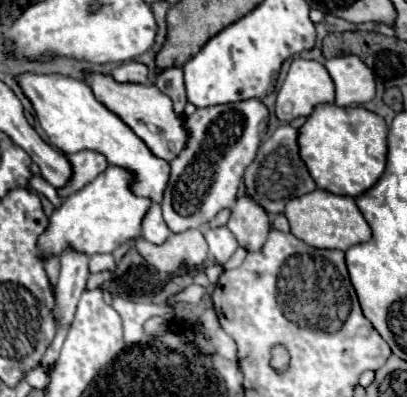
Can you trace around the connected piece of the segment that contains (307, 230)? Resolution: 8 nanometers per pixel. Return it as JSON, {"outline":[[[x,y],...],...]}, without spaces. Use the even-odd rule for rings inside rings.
{"outline":[[[315,190],[301,198],[293,198],[285,208],[285,216],[291,224],[291,234],[313,248],[335,248],[345,252],[355,244],[371,240],[371,228],[359,212],[355,198],[351,196],[337,196],[327,190]]]}

